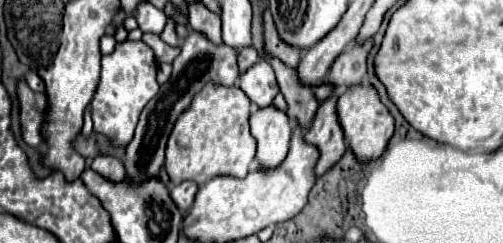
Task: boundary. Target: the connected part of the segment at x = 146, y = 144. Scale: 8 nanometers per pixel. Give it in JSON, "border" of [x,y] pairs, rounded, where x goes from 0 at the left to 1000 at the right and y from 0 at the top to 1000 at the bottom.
{"border":[[[382,128],[370,152],[370,185],[362,177],[362,218],[354,226],[354,243],[342,259],[346,292],[342,317],[330,342],[318,350],[314,391],[294,416],[294,432],[286,440],[270,547],[262,564],[262,580],[250,605],[250,720],[266,737],[266,753],[278,753],[302,720],[318,712],[318,687],[326,671],[326,613],[330,613],[330,572],[350,506],[350,490],[358,481],[358,465],[378,432],[382,399],[406,358],[406,342],[414,333],[429,333],[437,350],[469,350],[477,284],[473,284],[473,210],[465,193],[453,193],[445,177],[437,177],[437,193],[429,193],[429,177],[414,177],[414,160],[406,160],[406,144],[398,144],[394,128]]]}

